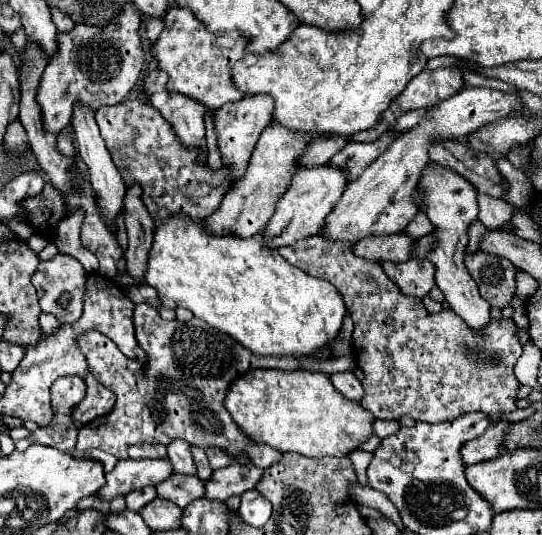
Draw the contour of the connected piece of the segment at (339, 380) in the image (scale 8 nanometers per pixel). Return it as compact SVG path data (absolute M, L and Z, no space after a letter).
M343 371L343 373L333 373L329 375L333 387L345 395L351 401L361 401L363 399L363 385L361 381L353 375L353 371Z

